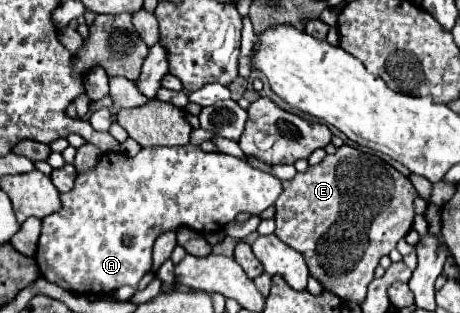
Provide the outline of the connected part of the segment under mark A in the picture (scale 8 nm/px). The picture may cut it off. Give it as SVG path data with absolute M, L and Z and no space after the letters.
M153 146L137 156L107 152L95 170L77 176L71 192L61 194L61 210L43 220L35 260L43 278L77 294L113 294L121 286L137 288L143 274L151 268L151 248L161 232L191 226L199 232L223 230L239 212L261 214L277 202L283 184L269 172L253 168L245 160L223 154L203 152L199 146Z

